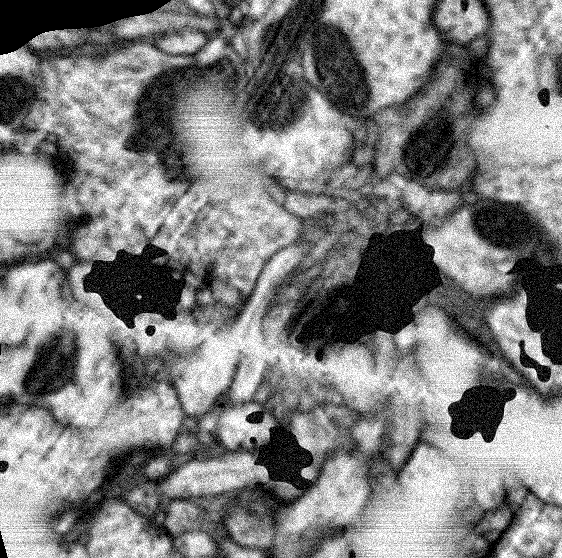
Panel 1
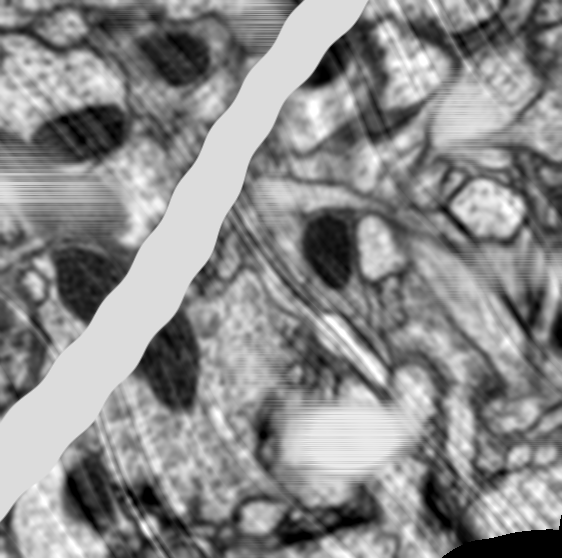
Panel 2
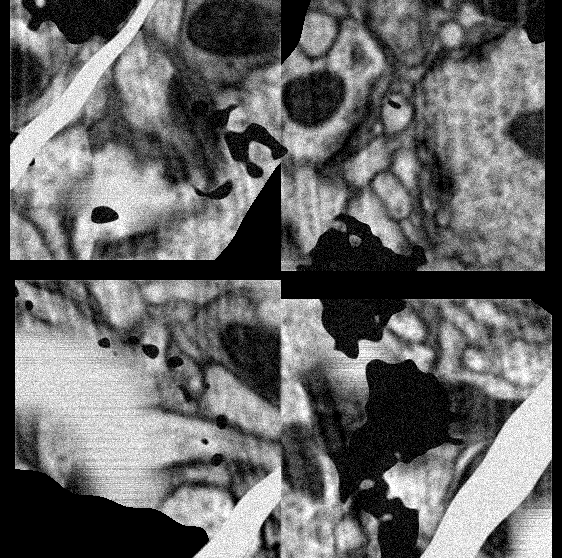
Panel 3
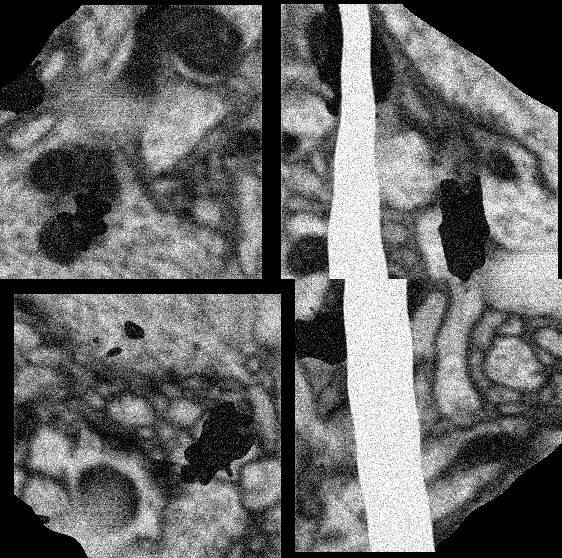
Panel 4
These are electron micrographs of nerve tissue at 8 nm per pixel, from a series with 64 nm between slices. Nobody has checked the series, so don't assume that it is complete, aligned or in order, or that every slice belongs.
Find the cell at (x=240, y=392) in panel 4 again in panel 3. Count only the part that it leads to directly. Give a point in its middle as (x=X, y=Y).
(x=430, y=201)

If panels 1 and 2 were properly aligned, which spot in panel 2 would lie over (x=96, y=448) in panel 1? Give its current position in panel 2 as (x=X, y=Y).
(x=415, y=539)

